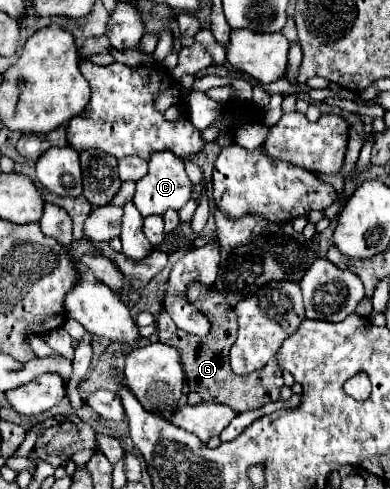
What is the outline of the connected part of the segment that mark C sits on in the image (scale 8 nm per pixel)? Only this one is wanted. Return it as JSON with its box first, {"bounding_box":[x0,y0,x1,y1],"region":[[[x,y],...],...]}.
{"bounding_box":[134,152,190,216],"region":[[[154,152],[148,160],[148,174],[136,182],[134,204],[142,216],[164,214],[168,208],[180,210],[190,198],[190,178],[184,172],[184,162],[172,152]]]}

